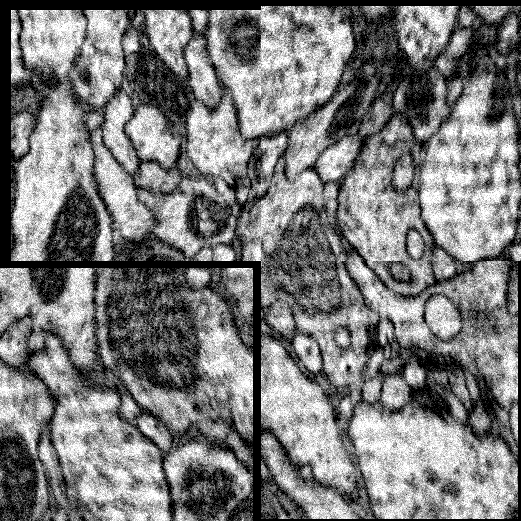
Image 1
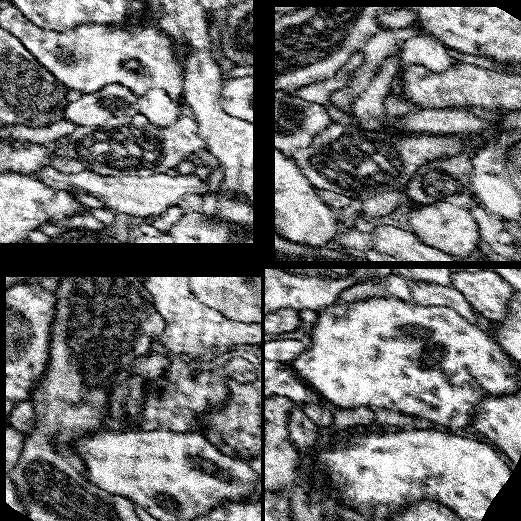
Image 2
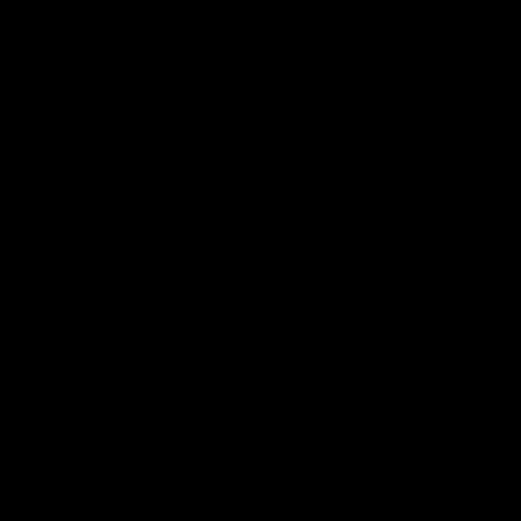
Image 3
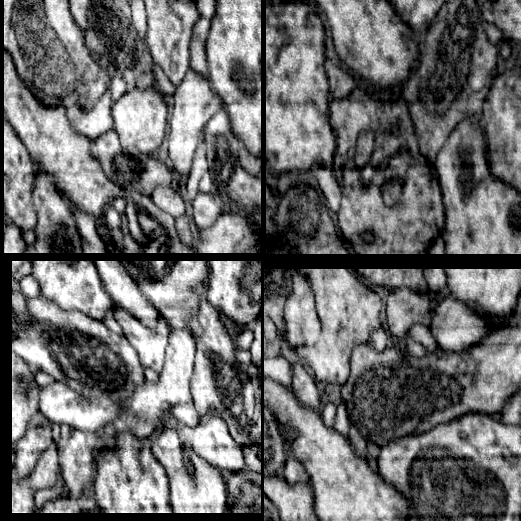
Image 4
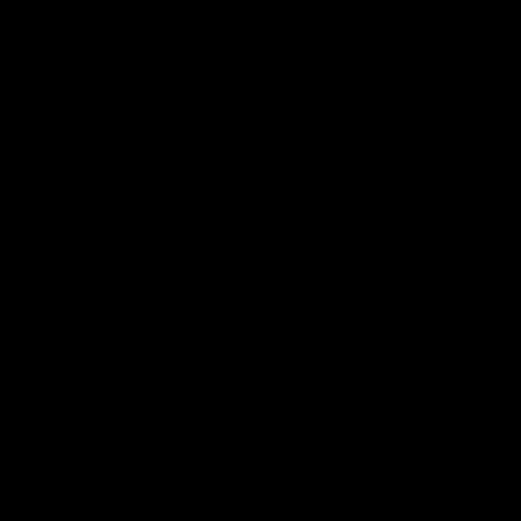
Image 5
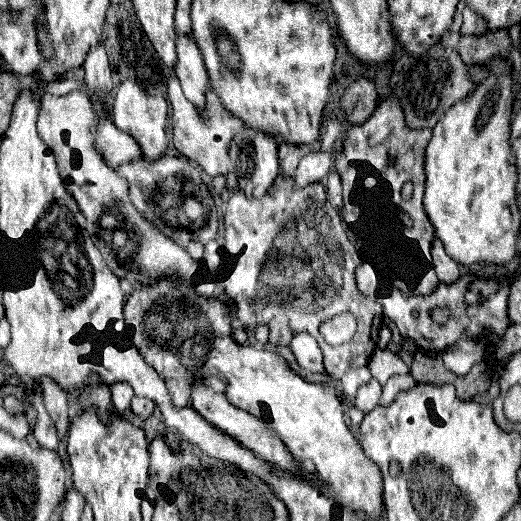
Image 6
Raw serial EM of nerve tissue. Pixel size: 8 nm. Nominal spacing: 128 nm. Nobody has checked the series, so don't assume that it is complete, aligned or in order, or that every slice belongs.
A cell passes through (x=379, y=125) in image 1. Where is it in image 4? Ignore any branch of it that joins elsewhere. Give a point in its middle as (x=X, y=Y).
(x=341, y=82)

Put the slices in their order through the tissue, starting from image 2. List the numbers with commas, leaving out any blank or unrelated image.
2, 4, 6, 1

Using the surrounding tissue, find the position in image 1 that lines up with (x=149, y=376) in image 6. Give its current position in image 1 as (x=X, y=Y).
(x=139, y=376)

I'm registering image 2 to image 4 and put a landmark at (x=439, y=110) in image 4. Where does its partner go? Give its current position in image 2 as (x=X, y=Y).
(x=302, y=491)

